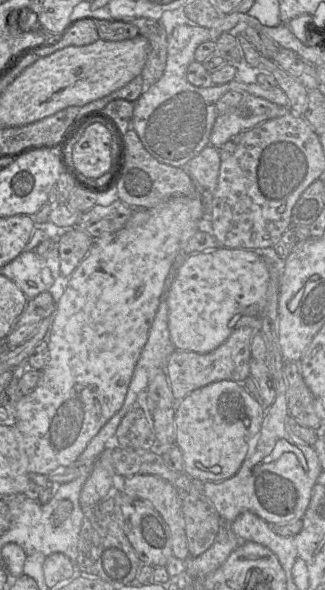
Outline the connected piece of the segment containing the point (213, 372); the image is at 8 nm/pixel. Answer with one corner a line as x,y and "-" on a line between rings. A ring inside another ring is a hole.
241,327
215,350
199,354
191,351
175,350
165,364
165,374
170,391
175,400
181,400
191,392
205,385
222,380
243,383
250,376
250,345
257,330
252,327

